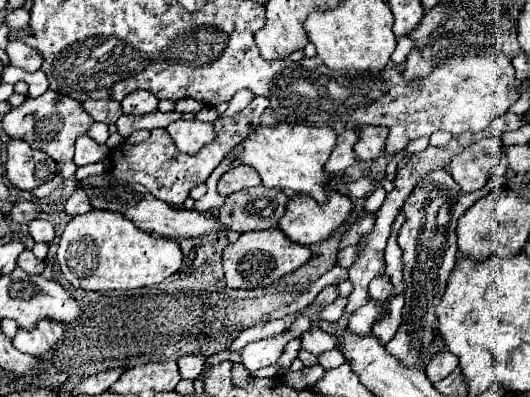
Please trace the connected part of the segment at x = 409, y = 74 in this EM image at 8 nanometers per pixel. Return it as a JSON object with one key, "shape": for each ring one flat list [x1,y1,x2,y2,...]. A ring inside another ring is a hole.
{"shape":[[416,47,414,51,408,53,406,65,404,65,404,75,406,79,414,79,414,77,424,77,428,75,428,71,432,71,432,63,422,55,422,51]]}

